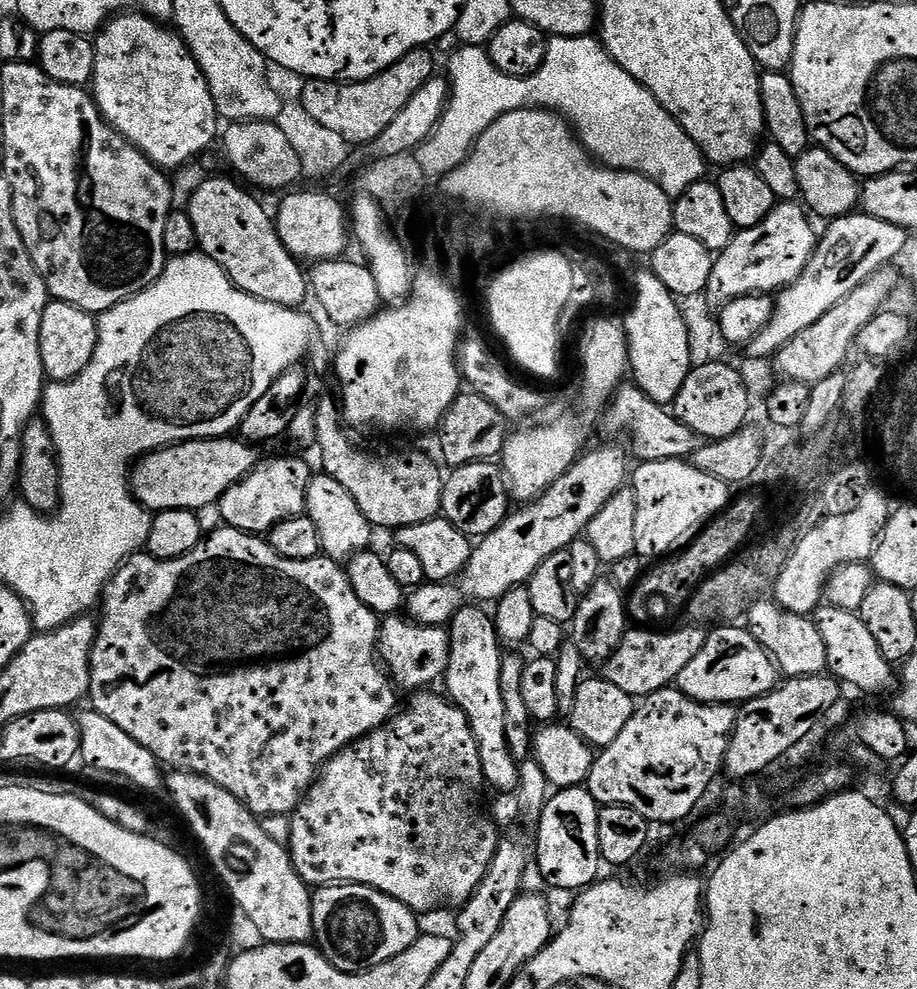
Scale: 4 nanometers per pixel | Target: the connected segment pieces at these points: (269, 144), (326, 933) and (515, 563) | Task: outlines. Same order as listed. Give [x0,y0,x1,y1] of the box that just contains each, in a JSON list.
[[222,120,303,189],[312,884,417,972],[406,448,630,626]]

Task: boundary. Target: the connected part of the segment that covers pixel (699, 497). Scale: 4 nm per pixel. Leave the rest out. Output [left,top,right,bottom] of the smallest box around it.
[630,459,730,558]

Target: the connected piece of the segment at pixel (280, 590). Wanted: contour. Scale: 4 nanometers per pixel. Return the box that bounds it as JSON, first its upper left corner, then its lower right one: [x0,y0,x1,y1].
[88,526,398,818]

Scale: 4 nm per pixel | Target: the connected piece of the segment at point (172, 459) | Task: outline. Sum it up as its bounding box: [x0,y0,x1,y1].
[130,438,256,514]

